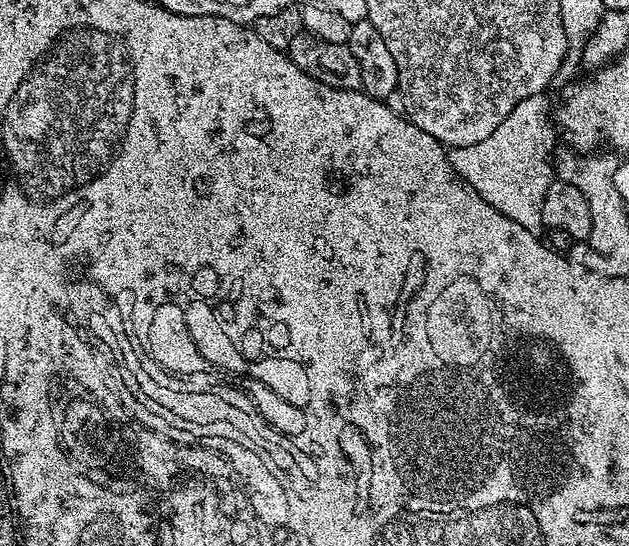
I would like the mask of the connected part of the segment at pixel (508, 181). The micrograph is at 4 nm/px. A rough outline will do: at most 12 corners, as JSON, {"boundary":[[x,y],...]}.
{"boundary":[[545,95],[448,152],[488,206],[535,234],[556,179]]}

